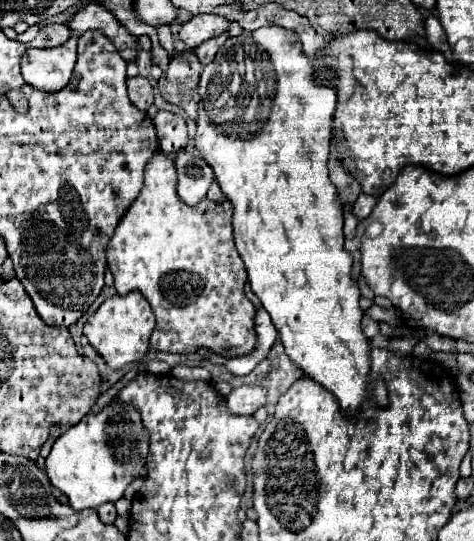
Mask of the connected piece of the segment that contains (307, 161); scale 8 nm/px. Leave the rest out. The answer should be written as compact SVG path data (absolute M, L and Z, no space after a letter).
M266 24L258 30L254 30L250 36L248 36L248 32L242 32L240 36L228 38L224 42L224 46L214 56L214 60L204 66L204 72L202 72L200 82L198 82L198 94L200 94L198 120L196 120L198 130L196 130L194 142L196 142L200 156L212 166L212 170L216 174L216 182L220 184L222 192L228 196L228 200L234 206L234 240L236 240L238 254L244 260L252 292L260 298L262 306L270 314L270 318L272 318L272 322L278 330L280 342L284 344L284 350L290 356L290 360L296 362L296 366L300 370L304 370L306 376L314 378L318 384L322 384L326 390L330 390L338 398L344 414L354 414L354 410L358 410L358 406L362 404L362 398L366 398L366 394L368 394L368 372L370 372L368 354L370 354L370 346L368 346L368 338L360 330L360 320L362 320L362 310L358 306L360 292L358 292L358 284L352 282L352 276L350 276L352 256L344 250L342 208L340 208L340 202L336 198L336 186L328 178L328 166L326 166L330 138L332 138L332 116L334 116L336 98L338 98L336 90L328 84L316 82L314 66L306 58L302 44L298 42L298 36L296 36L294 30L288 30L288 28L282 28L282 26L276 26L276 24Z

